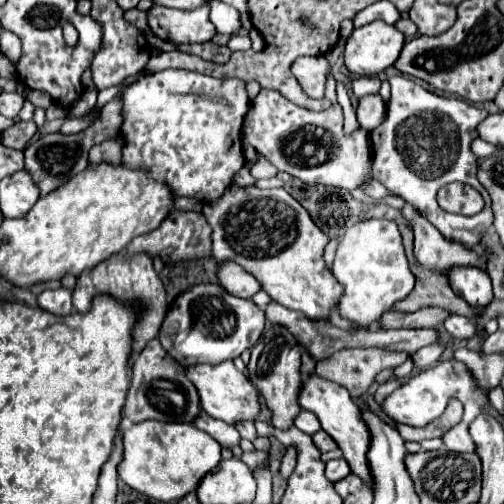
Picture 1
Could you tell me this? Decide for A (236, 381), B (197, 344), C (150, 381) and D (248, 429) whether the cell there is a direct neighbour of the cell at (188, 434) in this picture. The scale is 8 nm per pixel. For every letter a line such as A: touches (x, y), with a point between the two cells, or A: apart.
A: apart
B: apart
C: touches (162, 421)
D: apart

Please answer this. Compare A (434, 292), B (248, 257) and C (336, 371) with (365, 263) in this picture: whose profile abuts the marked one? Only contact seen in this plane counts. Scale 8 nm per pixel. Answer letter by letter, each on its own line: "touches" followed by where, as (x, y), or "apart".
A: touches (406, 296)
B: touches (340, 283)
C: apart

